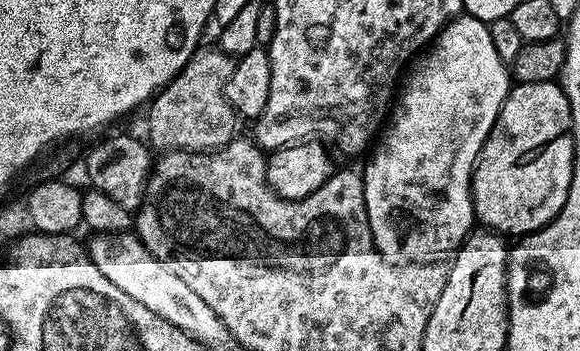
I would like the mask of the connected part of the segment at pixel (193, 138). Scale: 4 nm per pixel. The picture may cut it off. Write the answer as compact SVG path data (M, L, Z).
M200 47L188 63L152 100L147 108L149 144L158 151L209 152L221 149L235 138L237 113L228 103L225 90L235 60L223 51Z

